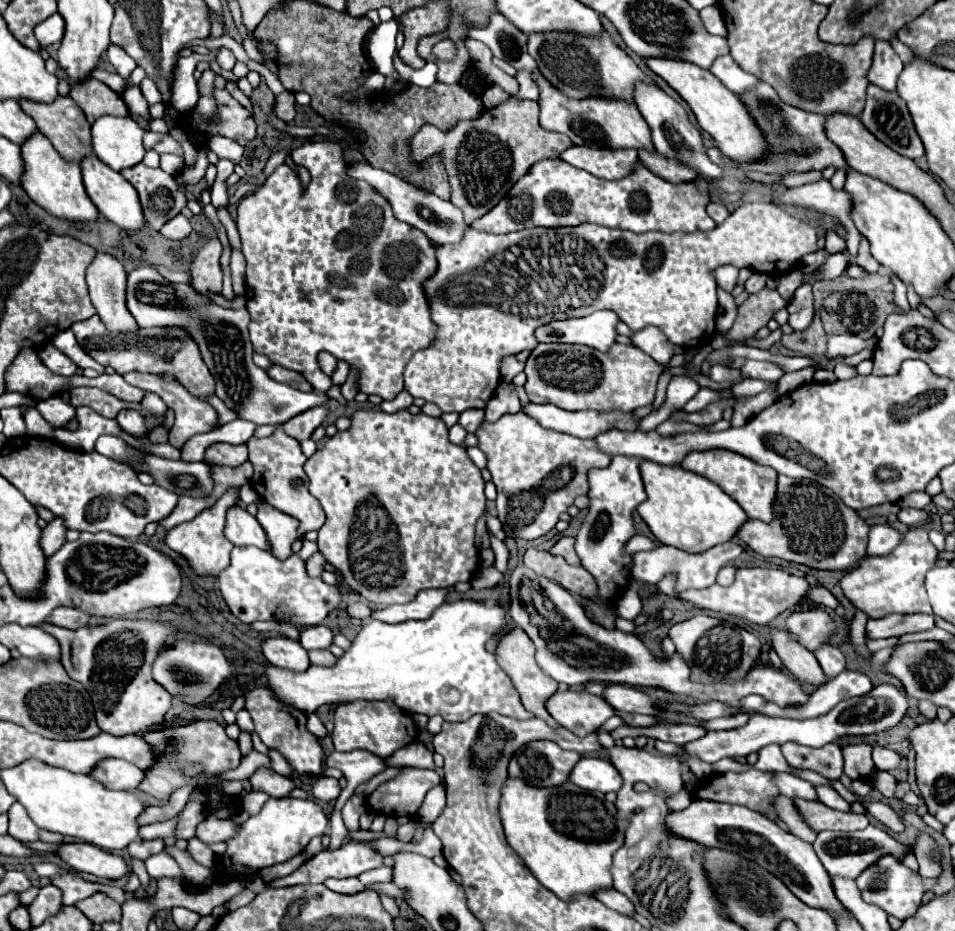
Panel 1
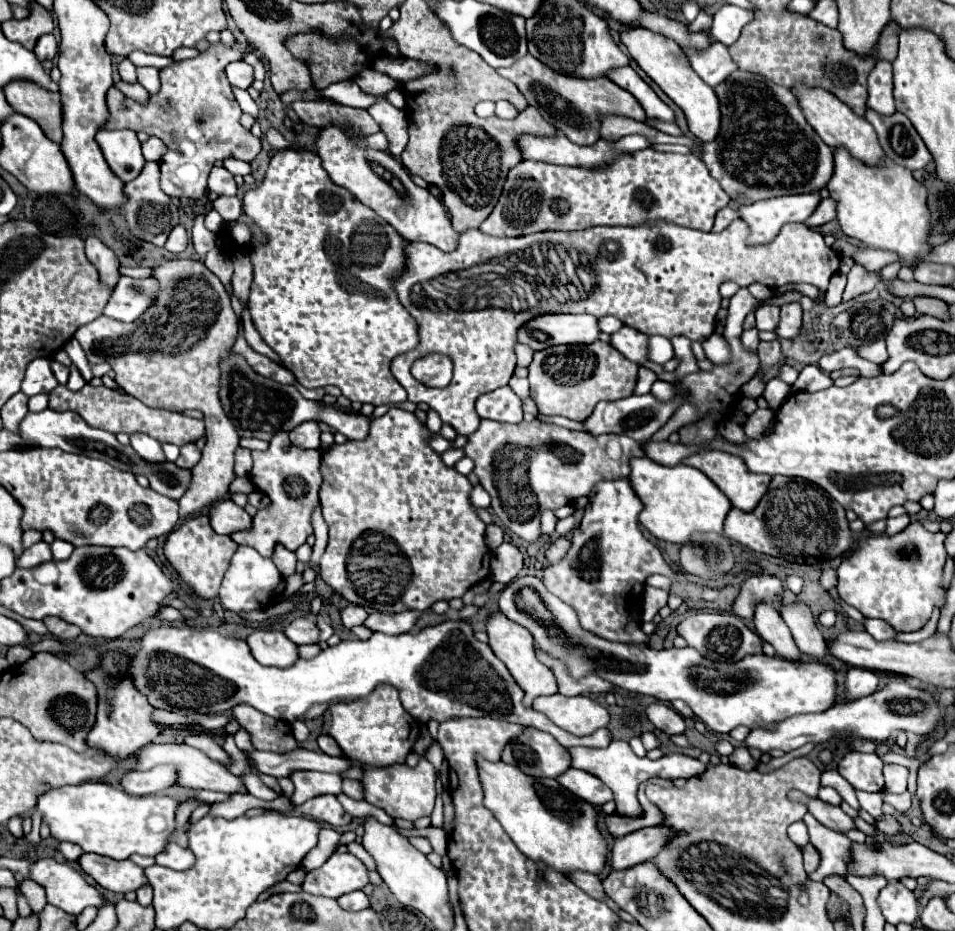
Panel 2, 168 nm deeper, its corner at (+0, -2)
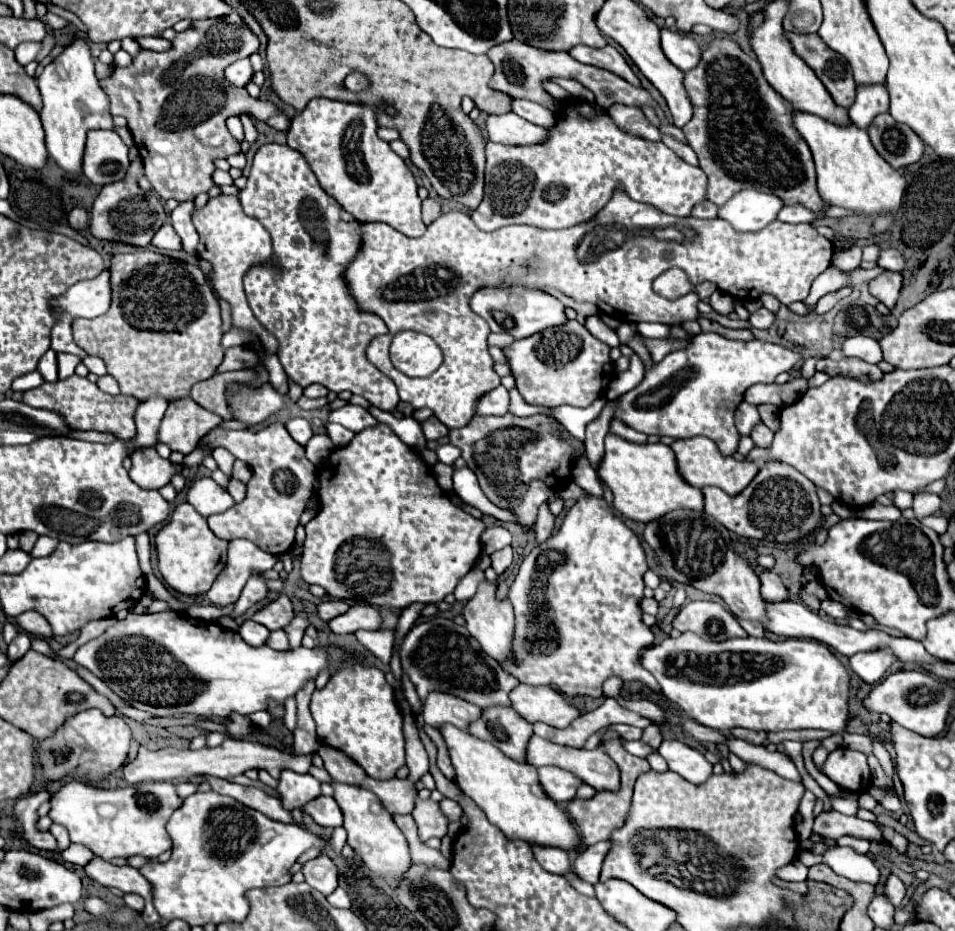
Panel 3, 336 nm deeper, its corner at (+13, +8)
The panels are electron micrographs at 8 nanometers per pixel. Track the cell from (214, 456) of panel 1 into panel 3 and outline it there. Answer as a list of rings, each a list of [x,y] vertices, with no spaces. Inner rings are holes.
[[[216,447],[216,449],[212,451],[212,457],[216,459],[218,467],[220,467],[226,475],[230,475],[230,471],[232,471],[232,465],[234,465],[236,457],[234,457],[228,449],[224,449],[224,447]]]

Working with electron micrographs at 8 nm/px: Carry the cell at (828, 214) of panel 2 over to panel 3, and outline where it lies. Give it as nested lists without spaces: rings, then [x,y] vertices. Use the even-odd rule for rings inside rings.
[[[790,205],[778,213],[778,219],[786,223],[812,223],[816,219],[816,213],[804,205]]]

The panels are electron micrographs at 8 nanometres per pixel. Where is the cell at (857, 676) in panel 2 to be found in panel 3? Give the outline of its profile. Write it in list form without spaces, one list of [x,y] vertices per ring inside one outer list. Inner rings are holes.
[[[868,651],[868,653],[856,653],[850,659],[850,669],[866,683],[876,683],[882,679],[886,669],[896,661],[890,651]]]

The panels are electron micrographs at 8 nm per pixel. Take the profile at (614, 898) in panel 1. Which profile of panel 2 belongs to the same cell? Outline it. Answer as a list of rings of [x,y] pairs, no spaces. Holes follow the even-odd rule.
[[[567,873],[567,877],[569,877],[579,889],[583,889],[587,895],[591,895],[593,899],[603,899],[603,897],[605,897],[603,885],[601,885],[601,881],[599,881],[597,875],[593,875],[593,873]]]

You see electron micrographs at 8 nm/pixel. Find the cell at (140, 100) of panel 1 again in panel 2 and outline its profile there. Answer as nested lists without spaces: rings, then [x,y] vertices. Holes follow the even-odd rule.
[[[123,59],[119,63],[119,75],[123,81],[127,83],[135,83],[137,81],[137,75],[135,75],[135,65],[129,61],[129,59]]]

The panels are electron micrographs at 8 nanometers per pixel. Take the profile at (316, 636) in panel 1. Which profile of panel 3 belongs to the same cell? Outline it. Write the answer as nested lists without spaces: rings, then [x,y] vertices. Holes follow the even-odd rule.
[[[280,595],[276,601],[272,601],[268,607],[264,607],[262,611],[258,611],[252,621],[266,625],[270,631],[276,629],[284,629],[286,625],[290,625],[290,621],[294,619],[294,607],[290,603],[290,599],[286,595]]]

